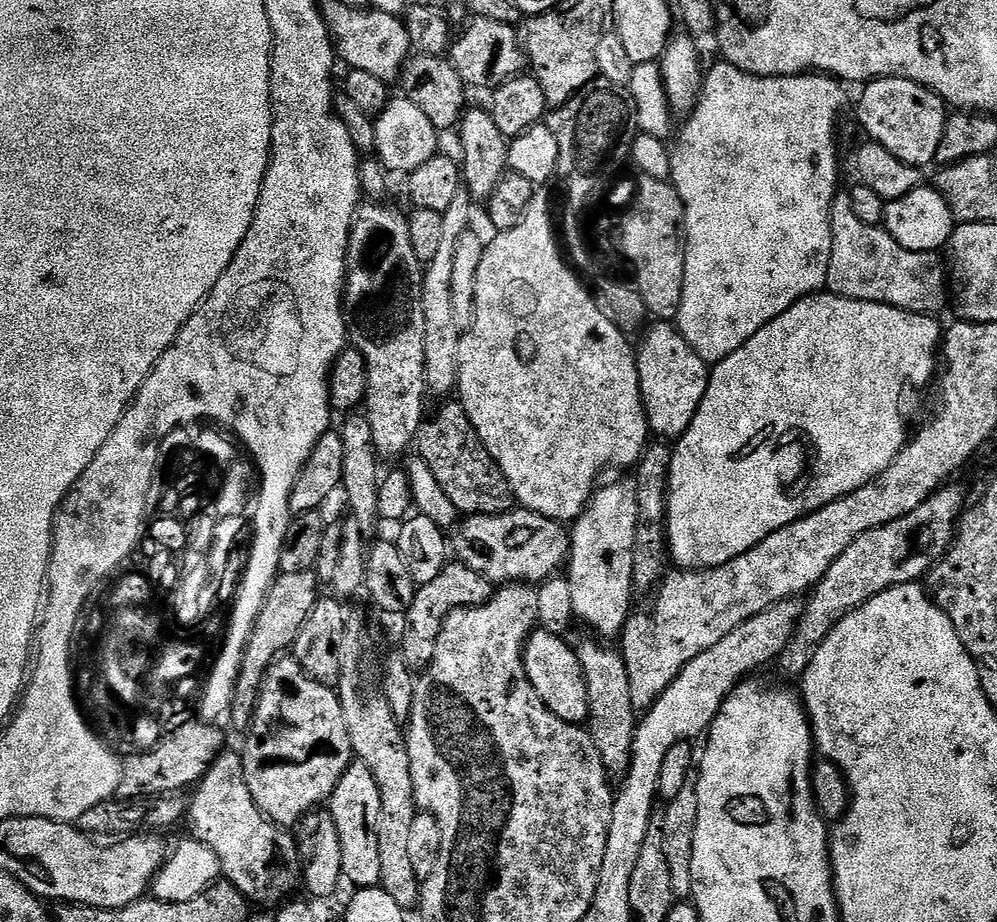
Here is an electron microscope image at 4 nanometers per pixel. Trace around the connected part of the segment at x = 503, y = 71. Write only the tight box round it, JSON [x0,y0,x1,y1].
[451,16,526,89]

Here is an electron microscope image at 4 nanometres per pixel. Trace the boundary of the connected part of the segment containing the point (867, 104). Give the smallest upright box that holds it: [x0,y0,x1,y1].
[860,76,946,166]

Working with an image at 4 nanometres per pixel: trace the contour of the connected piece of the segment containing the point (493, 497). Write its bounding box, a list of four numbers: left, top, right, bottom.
[418,402,513,517]

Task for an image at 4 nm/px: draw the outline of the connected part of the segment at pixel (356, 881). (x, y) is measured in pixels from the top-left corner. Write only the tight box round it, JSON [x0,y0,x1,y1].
[330,762,382,889]

